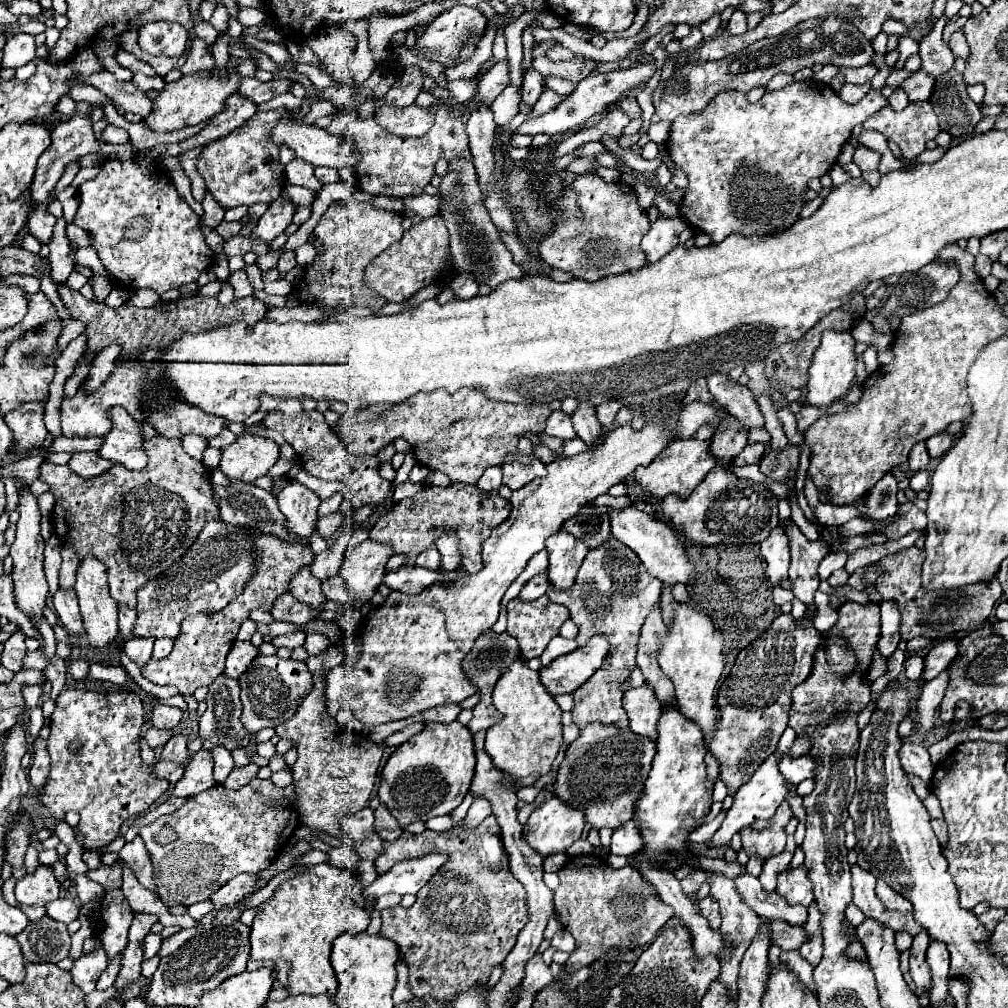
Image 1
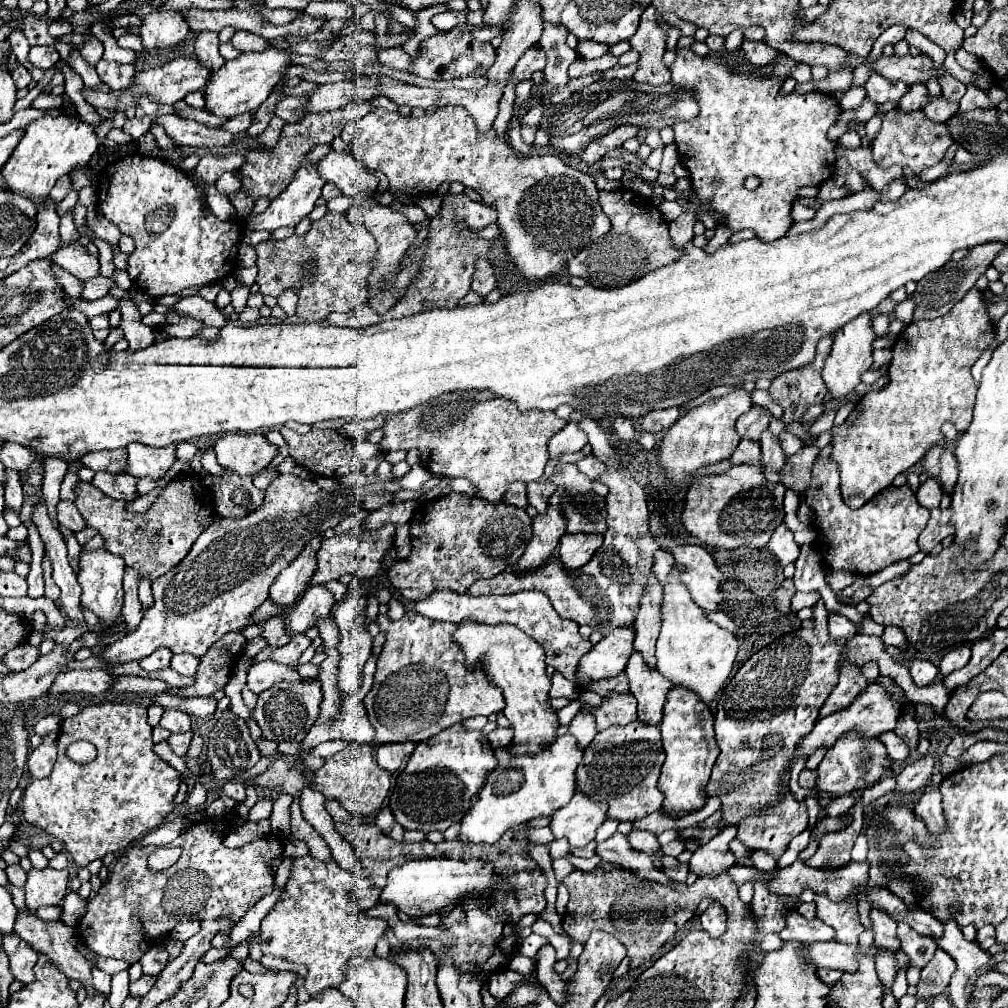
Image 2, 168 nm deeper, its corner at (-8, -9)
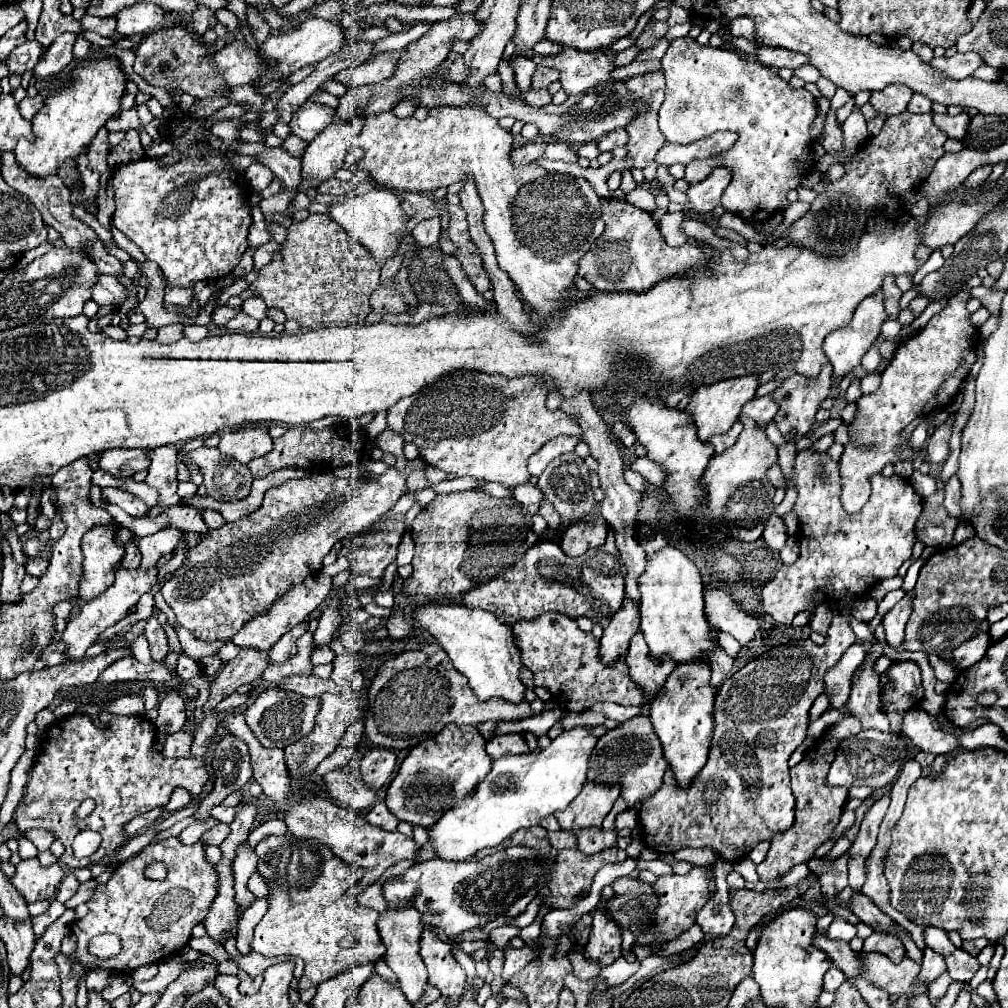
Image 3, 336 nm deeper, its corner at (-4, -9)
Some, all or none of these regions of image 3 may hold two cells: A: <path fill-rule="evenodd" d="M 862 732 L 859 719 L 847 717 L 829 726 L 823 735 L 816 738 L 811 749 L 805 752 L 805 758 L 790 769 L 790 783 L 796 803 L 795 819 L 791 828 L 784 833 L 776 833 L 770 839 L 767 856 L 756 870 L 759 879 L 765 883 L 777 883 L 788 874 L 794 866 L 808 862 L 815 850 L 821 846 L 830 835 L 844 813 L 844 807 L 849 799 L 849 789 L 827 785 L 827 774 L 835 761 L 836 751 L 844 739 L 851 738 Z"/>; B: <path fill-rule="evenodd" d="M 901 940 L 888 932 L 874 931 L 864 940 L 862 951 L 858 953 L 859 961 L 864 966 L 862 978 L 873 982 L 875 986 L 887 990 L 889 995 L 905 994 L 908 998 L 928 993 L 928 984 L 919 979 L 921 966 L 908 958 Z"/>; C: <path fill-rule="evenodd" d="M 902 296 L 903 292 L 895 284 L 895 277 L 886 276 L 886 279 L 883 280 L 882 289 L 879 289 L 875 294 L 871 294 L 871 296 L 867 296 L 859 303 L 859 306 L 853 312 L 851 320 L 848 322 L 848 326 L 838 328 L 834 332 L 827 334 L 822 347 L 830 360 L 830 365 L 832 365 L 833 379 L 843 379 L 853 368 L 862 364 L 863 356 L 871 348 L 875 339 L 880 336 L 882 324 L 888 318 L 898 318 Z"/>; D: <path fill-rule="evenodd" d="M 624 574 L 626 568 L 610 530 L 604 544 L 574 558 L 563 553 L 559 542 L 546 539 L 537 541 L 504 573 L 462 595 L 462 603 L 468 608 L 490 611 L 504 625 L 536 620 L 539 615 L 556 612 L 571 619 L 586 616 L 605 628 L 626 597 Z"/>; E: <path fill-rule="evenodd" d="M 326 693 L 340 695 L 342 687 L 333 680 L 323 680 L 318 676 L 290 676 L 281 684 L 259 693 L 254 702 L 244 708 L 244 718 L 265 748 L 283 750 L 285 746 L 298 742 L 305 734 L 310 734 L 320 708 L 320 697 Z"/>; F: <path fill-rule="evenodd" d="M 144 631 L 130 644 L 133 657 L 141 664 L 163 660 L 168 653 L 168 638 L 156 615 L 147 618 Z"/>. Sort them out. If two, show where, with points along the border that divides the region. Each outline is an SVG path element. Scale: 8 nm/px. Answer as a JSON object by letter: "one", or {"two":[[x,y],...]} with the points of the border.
{"A":"one","B":{"two":[[862,951],[883,953],[894,962],[905,956]]},"C":{"two":[[882,288],[884,309],[888,317]]},"D":"one","E":{"two":[[277,686],[300,693],[303,696],[319,697]]},"F":{"two":[[144,633],[150,648],[149,655],[154,660]]}}

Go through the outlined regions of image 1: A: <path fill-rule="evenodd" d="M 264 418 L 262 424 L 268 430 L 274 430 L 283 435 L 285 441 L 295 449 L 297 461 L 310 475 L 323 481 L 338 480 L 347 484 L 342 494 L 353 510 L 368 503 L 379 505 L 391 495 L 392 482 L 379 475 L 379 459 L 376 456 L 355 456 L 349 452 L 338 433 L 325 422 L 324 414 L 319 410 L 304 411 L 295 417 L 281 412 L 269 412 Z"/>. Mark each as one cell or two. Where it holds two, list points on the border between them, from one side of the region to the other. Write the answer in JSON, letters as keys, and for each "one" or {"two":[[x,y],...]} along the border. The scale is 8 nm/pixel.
{"A":"one"}

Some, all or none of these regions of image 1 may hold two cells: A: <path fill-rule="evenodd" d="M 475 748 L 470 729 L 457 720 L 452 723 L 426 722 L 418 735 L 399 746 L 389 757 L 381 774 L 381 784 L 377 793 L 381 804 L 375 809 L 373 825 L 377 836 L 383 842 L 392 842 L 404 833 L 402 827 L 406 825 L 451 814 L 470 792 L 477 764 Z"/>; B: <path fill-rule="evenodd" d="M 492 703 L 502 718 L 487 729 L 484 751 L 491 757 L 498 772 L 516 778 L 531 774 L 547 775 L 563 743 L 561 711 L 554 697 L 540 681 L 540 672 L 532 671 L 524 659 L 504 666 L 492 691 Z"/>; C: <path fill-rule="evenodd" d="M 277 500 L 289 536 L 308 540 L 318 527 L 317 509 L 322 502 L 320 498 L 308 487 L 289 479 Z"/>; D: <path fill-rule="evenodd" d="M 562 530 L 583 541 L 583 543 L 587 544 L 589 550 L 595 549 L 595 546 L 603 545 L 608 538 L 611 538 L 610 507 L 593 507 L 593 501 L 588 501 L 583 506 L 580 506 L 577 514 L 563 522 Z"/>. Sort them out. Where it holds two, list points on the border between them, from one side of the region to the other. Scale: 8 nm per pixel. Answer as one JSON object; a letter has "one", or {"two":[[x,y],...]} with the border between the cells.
{"A":{"two":[[381,803],[391,815],[401,827]]},"B":"one","C":"one","D":"one"}

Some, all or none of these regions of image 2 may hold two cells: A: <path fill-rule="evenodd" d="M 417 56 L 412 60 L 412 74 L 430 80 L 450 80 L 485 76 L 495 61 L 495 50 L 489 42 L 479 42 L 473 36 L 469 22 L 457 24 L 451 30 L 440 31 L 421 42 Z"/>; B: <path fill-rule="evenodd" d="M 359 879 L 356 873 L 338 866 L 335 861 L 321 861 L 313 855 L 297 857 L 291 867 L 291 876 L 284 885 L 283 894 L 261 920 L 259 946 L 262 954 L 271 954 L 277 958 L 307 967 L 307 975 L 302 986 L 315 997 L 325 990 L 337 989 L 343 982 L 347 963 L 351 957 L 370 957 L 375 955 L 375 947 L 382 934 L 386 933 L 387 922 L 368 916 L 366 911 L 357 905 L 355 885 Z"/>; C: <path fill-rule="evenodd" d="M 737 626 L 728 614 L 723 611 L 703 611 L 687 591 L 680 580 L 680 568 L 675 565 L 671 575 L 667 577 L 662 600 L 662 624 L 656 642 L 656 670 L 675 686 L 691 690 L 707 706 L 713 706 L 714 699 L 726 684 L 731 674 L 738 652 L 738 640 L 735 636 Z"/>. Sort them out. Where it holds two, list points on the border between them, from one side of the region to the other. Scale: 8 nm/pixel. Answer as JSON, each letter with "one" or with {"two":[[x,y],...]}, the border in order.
{"A":"one","B":"one","C":{"two":[[704,611],[703,614],[709,620],[728,629],[734,635]]}}

